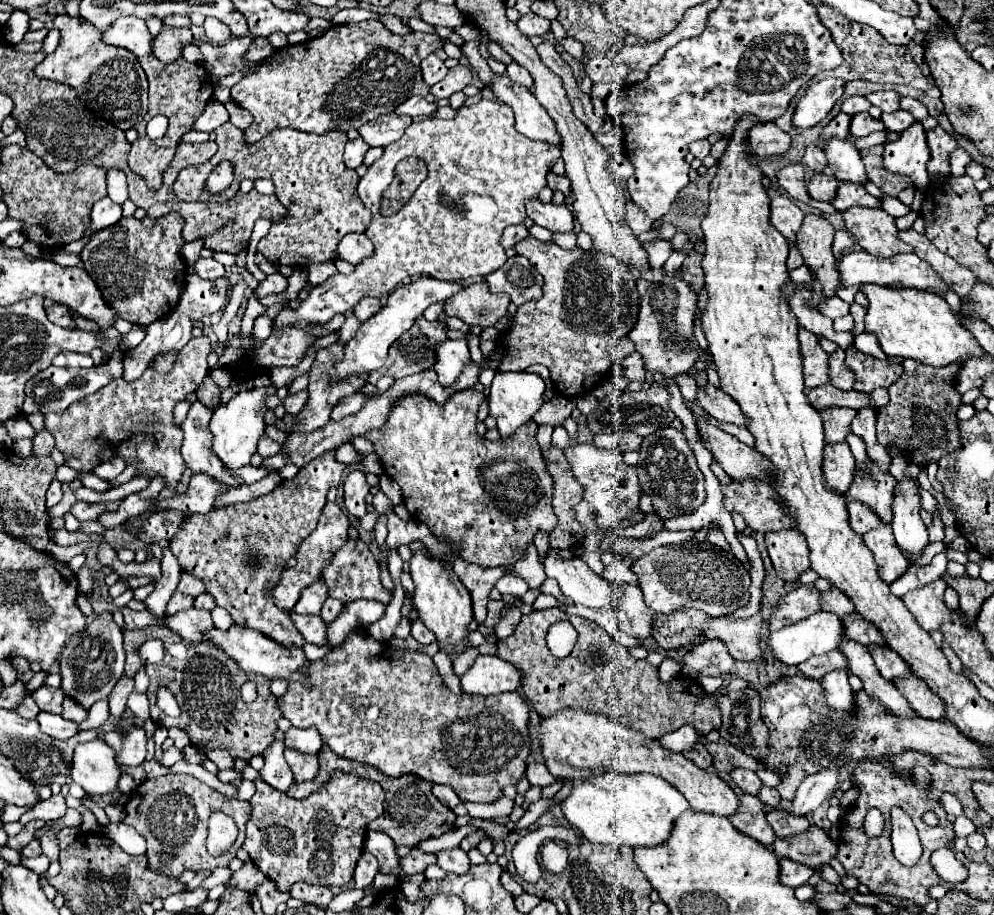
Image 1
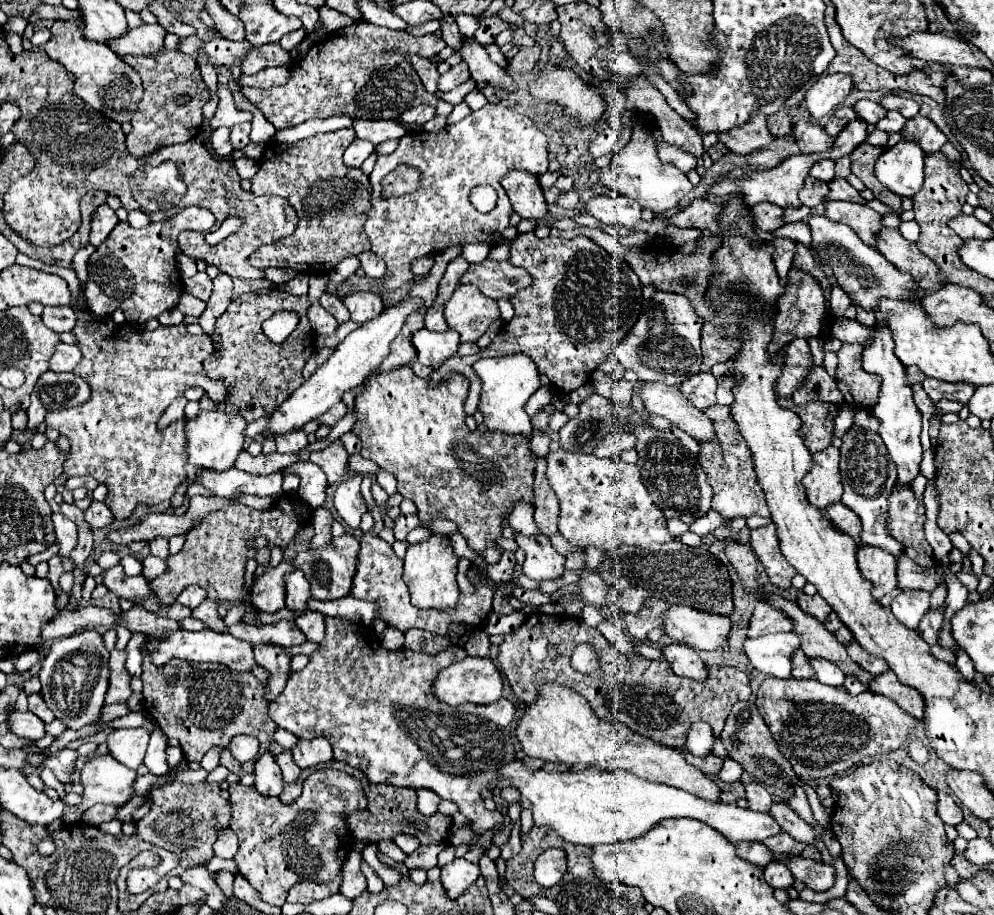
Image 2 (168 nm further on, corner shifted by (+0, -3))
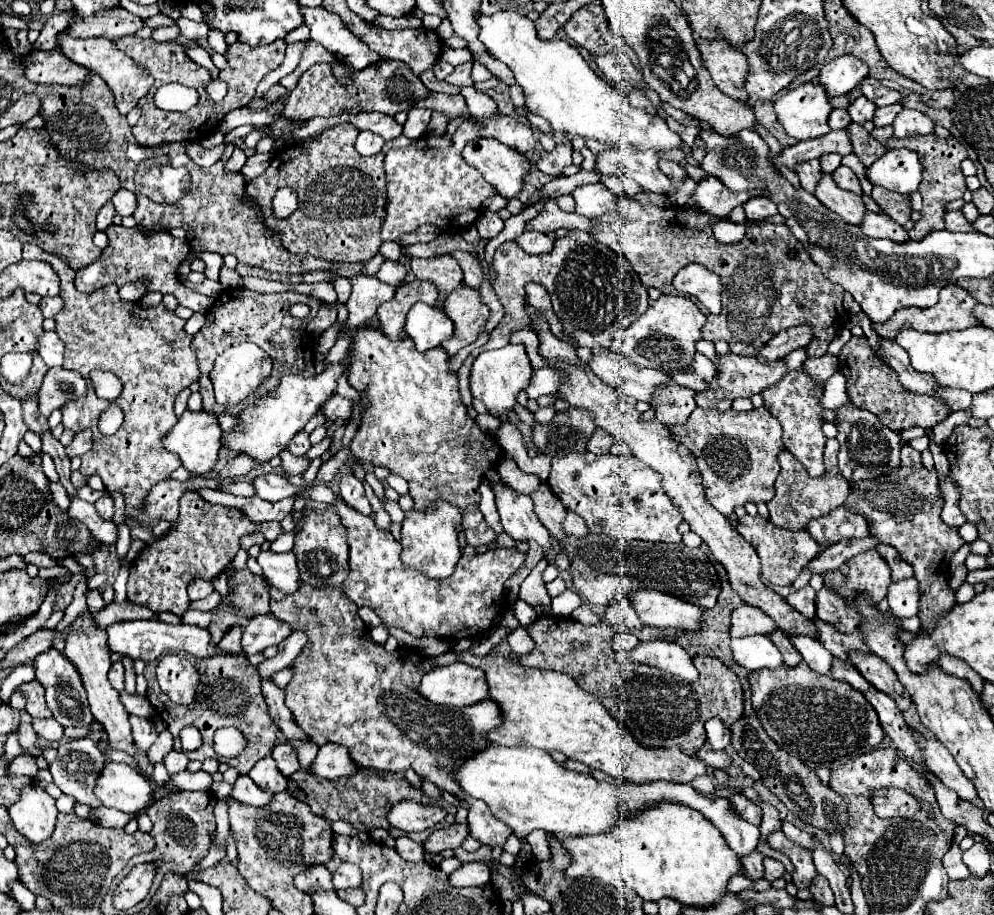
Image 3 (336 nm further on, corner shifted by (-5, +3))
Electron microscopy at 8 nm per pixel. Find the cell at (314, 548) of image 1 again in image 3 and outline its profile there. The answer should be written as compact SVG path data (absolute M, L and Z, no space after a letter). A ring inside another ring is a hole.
M233 564L225 570L233 588L221 604L229 604L235 608L233 614L217 616L207 626L211 634L211 644L219 644L219 640L233 626L245 626L245 620L257 614L269 614L269 582L265 578L253 576L247 568L237 570Z

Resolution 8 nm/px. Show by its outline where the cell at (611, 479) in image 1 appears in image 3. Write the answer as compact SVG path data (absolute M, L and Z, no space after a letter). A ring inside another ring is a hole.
M593 452L555 456L547 482L565 506L585 520L591 534L607 534L617 540L681 542L677 530L683 522L681 512L665 496L657 472L635 456Z

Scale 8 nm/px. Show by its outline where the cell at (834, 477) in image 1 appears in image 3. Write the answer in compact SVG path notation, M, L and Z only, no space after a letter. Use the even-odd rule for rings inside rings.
M835 438L827 440L827 444L825 444L825 474L819 478L807 476L801 462L791 452L781 450L781 454L777 456L781 470L775 480L775 496L767 504L769 520L775 526L781 526L787 530L805 530L809 520L821 518L845 502L845 498L849 496L849 482L837 470L837 448L839 448L839 444Z

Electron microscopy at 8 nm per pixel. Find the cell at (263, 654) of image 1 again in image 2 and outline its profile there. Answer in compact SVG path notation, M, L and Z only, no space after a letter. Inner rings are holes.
M176 630L176 632L170 632L164 640L156 640L152 636L146 636L146 644L148 644L148 650L152 654L152 662L156 666L166 664L174 656L174 658L184 658L190 662L218 662L218 664L224 664L236 672L252 672L254 668L258 668L258 662L252 656L252 644L244 642L240 638L234 638L228 632Z

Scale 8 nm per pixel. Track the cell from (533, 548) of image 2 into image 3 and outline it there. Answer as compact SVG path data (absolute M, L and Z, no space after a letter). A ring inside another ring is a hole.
M495 482L491 486L495 492L495 504L503 530L513 538L535 540L545 550L545 554L549 554L551 550L549 530L535 516L531 498L527 494L515 492L503 482Z

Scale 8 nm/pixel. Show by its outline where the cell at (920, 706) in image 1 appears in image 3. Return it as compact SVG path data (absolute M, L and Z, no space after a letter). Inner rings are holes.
M849 652L847 662L851 662L869 684L893 698L901 712L905 712L911 706L911 696L897 680L897 674L879 656L873 656L871 652Z

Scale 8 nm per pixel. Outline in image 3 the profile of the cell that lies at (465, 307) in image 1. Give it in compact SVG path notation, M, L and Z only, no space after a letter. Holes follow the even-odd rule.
M461 284L447 296L443 310L455 326L453 336L443 344L447 356L453 358L463 346L477 340L483 330L483 324L489 318L489 308L481 302L479 290Z

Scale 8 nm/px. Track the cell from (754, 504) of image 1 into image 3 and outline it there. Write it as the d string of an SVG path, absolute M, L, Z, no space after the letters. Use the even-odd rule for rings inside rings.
M695 408L685 424L667 426L667 430L675 442L687 446L697 458L705 498L723 516L729 516L737 504L759 504L773 498L773 482L779 472L777 454L783 450L783 442L781 424L767 408L755 408L751 412L705 412L703 408Z

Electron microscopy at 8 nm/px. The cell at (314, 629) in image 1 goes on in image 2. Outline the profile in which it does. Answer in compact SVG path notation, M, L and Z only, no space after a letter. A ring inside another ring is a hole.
M280 620L274 624L266 624L266 626L252 626L246 622L238 622L234 626L230 626L228 630L232 636L242 638L246 642L262 644L262 642L272 642L278 646L298 646L298 644L306 644L306 634L296 626L294 620Z

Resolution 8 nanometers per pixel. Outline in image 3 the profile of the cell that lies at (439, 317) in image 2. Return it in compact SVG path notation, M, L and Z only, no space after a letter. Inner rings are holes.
M449 254L435 256L435 258L411 258L411 272L419 280L433 280L439 286L439 290L443 290L443 298L437 304L439 310L443 310L445 298L463 280L461 268L457 268L457 262Z

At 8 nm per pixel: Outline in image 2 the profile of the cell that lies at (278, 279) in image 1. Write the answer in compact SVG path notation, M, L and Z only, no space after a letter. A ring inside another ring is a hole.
M270 288L270 292L262 296L254 292L246 292L240 294L236 300L232 300L228 310L216 320L216 328L214 328L216 340L222 344L224 352L220 358L210 356L204 360L206 376L210 380L222 380L224 384L230 386L230 392L226 394L228 400L214 402L208 394L204 394L200 398L200 408L222 410L227 414L242 410L248 422L254 422L266 414L272 414L272 410L280 406L292 394L292 390L300 388L300 384L304 384L302 368L314 352L314 344L312 344L314 334L306 318L308 304L310 304L308 296L294 296L290 292L282 292L276 288ZM282 310L296 312L300 322L296 330L282 344L274 344L264 336L262 322Z

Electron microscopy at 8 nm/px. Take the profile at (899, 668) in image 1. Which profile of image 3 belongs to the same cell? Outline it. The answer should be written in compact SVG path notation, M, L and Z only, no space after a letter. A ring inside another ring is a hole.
M813 618L813 624L817 628L817 640L835 656L835 658L845 658L845 652L849 650L857 650L857 636L855 634L843 634L837 628L833 628L831 624Z

